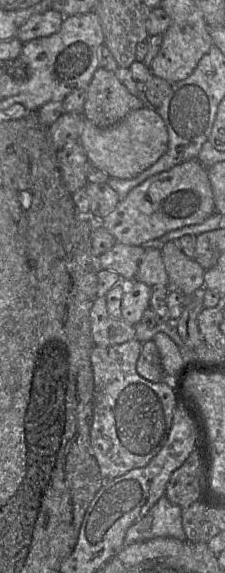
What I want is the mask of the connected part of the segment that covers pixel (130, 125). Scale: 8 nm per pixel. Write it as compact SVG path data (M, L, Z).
M144 106L129 112L121 121L107 127L98 127L83 117L79 142L89 162L110 178L132 179L152 166L167 151L168 133L156 108Z

